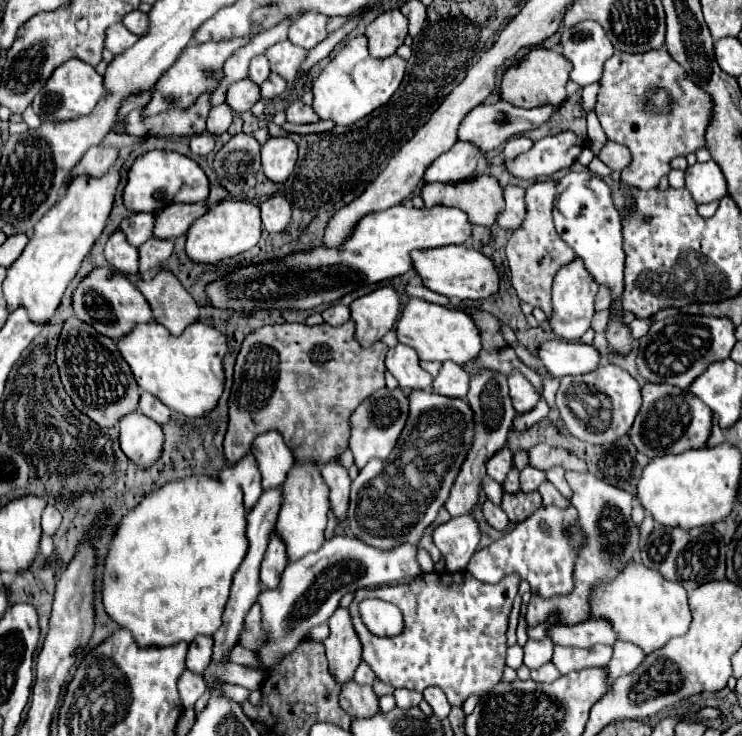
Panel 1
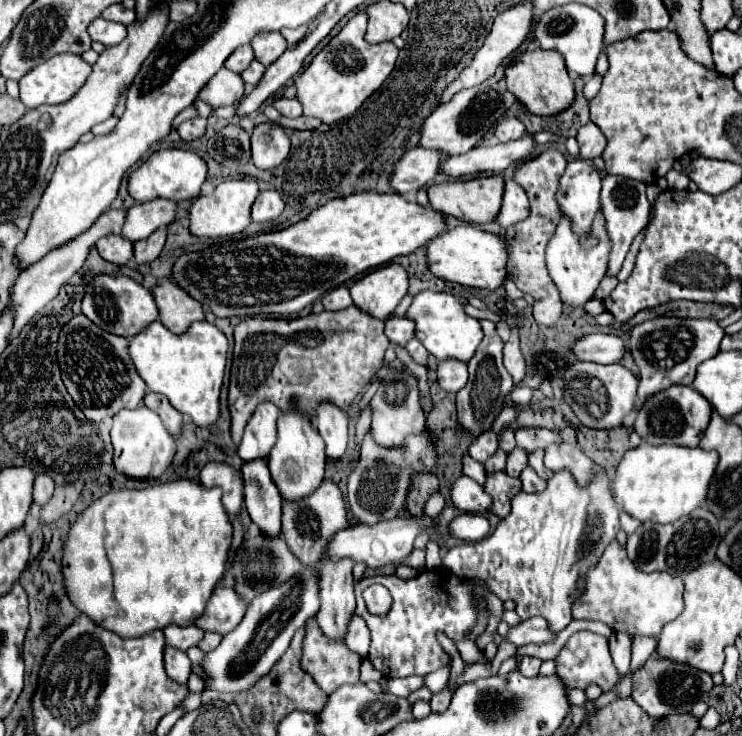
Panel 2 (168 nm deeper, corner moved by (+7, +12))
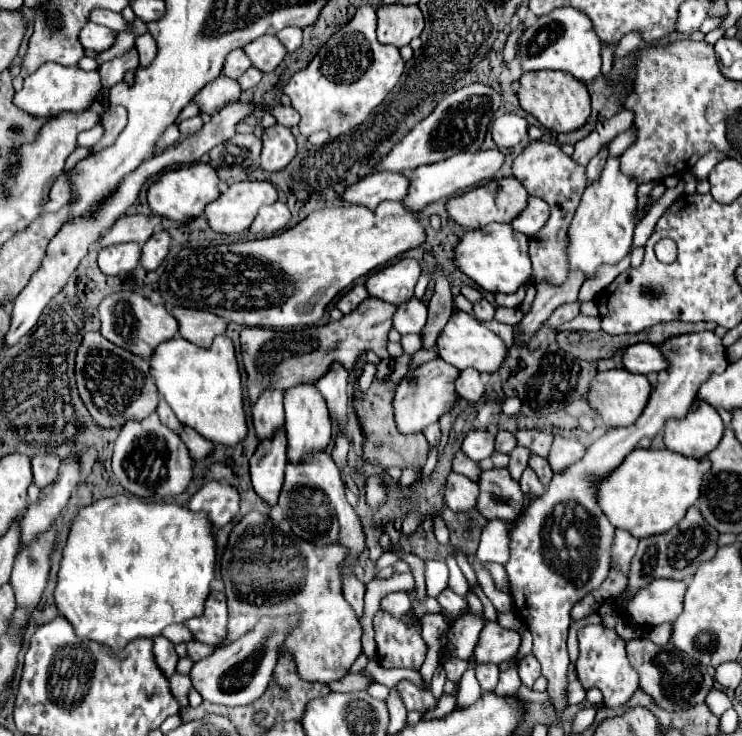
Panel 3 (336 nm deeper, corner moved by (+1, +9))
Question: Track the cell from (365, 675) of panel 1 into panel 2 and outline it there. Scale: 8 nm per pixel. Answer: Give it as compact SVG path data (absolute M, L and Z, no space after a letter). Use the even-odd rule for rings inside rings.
M357 614L351 616L351 624L347 626L345 642L347 642L347 646L349 646L353 652L357 652L361 658L367 656L367 650L369 650L369 628L367 628L367 624L363 622L361 616L357 616Z

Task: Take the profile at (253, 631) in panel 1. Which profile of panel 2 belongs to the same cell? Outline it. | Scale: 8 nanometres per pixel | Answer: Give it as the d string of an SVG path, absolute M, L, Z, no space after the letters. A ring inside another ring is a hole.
M217 586L205 606L205 612L195 620L195 626L203 632L217 632L225 636L239 624L245 610L247 606L239 600L233 588Z

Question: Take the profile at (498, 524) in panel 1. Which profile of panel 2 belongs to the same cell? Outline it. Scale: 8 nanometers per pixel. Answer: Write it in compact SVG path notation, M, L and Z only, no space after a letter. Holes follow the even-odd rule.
M459 476L451 486L451 502L461 512L479 514L489 510L491 496L487 496L487 492L483 492L483 488L475 480Z

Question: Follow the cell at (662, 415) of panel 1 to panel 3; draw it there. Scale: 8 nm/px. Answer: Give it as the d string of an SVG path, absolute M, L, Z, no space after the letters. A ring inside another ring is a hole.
M695 399L685 417L669 419L669 423L665 423L663 441L671 451L701 459L717 447L723 437L723 429L717 409L703 399Z

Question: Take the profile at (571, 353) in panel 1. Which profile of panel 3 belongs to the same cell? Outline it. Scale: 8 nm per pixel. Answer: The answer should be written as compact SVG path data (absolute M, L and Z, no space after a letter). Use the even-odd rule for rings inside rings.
M633 343L625 347L621 361L623 367L631 373L657 373L667 367L661 351L657 349L657 345L651 343Z

